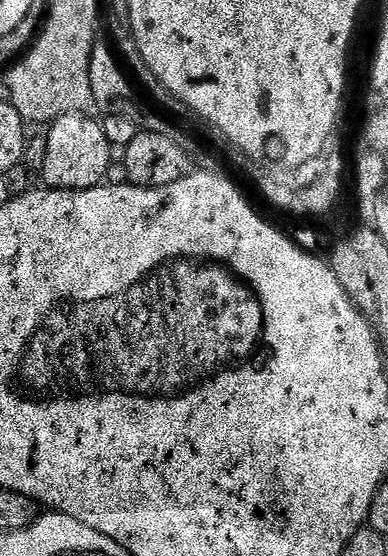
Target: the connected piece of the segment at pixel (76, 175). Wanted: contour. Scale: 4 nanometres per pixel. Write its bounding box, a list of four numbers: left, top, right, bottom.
[44,114,114,191]

